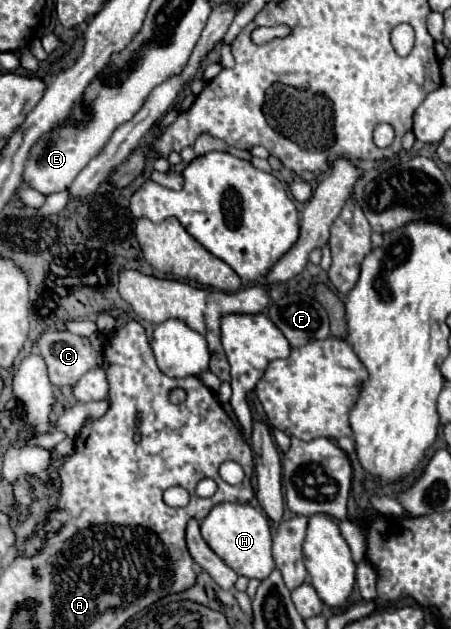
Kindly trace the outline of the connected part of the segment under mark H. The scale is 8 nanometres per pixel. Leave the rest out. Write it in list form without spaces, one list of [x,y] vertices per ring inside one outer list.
[[[218,504],[200,524],[206,544],[240,576],[264,580],[274,570],[272,530],[268,516],[250,504]]]

